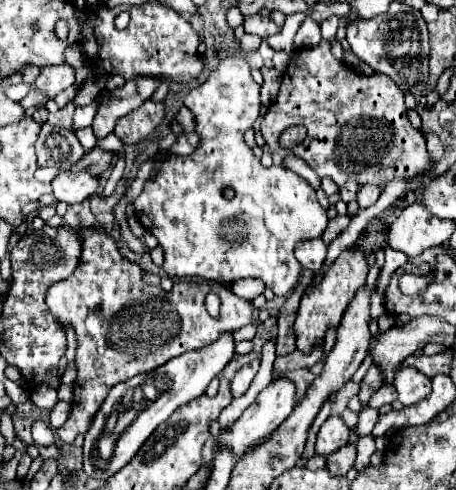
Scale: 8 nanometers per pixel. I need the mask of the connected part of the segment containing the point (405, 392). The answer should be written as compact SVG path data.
M405 367L395 375L395 389L401 405L411 407L431 393L431 379L415 367Z

